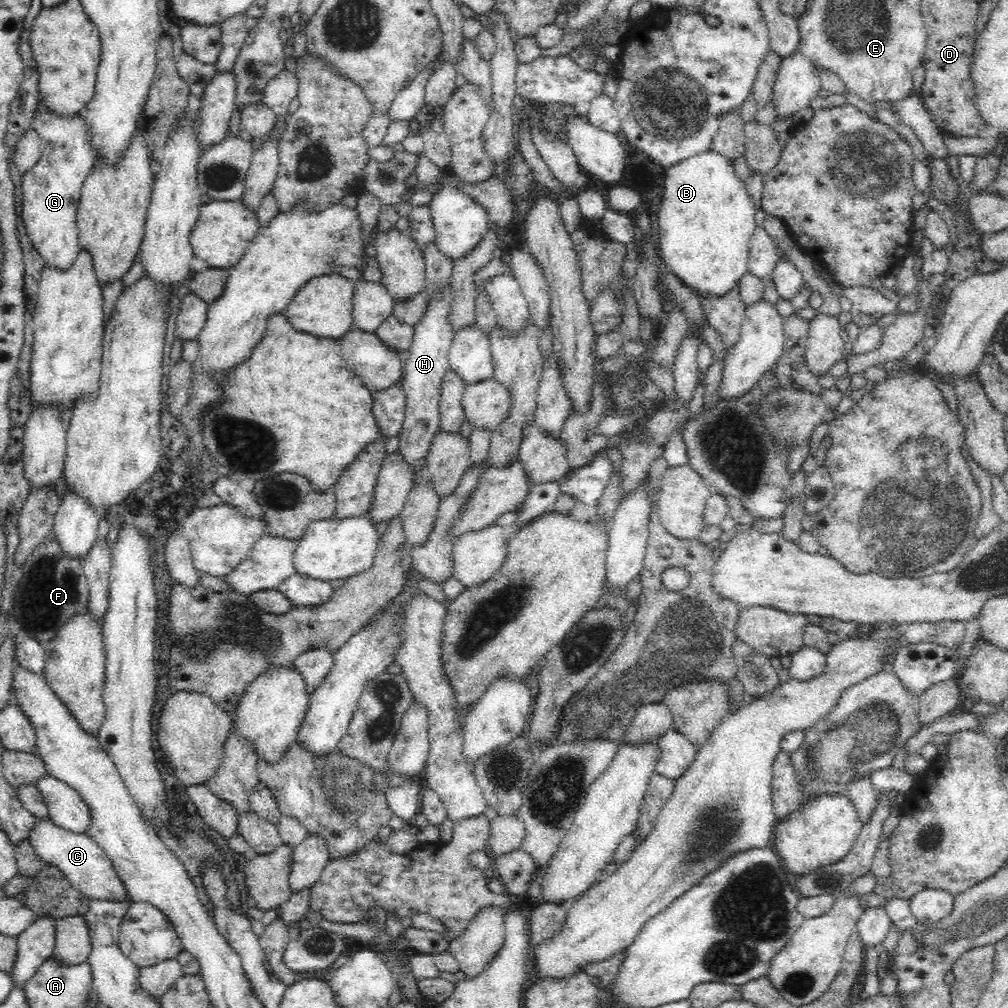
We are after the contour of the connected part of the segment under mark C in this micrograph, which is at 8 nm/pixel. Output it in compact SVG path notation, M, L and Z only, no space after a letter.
M39 820L30 831L29 841L36 849L36 854L47 864L58 867L70 881L72 887L84 894L89 899L106 900L106 901L125 901L130 899L130 894L124 882L115 871L112 860L98 846L97 842L87 833L76 834L59 828L51 820Z

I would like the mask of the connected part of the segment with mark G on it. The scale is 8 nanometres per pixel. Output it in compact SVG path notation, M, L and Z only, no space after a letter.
M39 103L31 127L42 141L42 152L40 160L23 173L21 215L31 240L31 250L38 252L45 264L66 271L74 263L80 248L77 208L82 185L94 162L95 149L90 144L86 119L81 113L62 116Z

